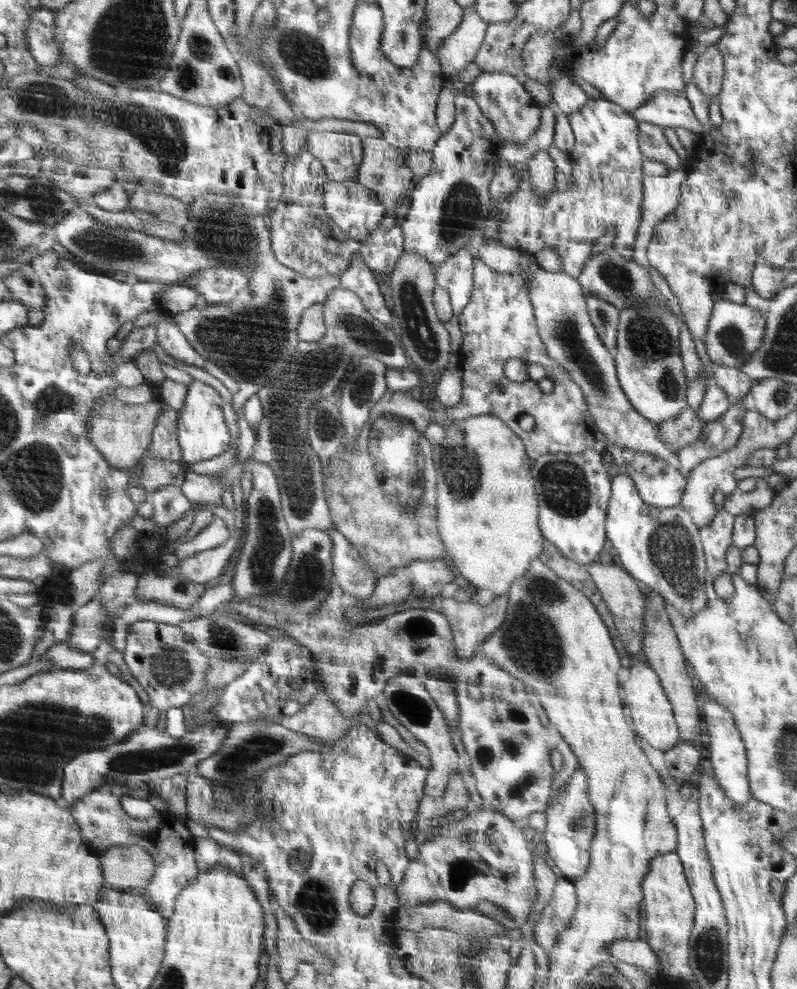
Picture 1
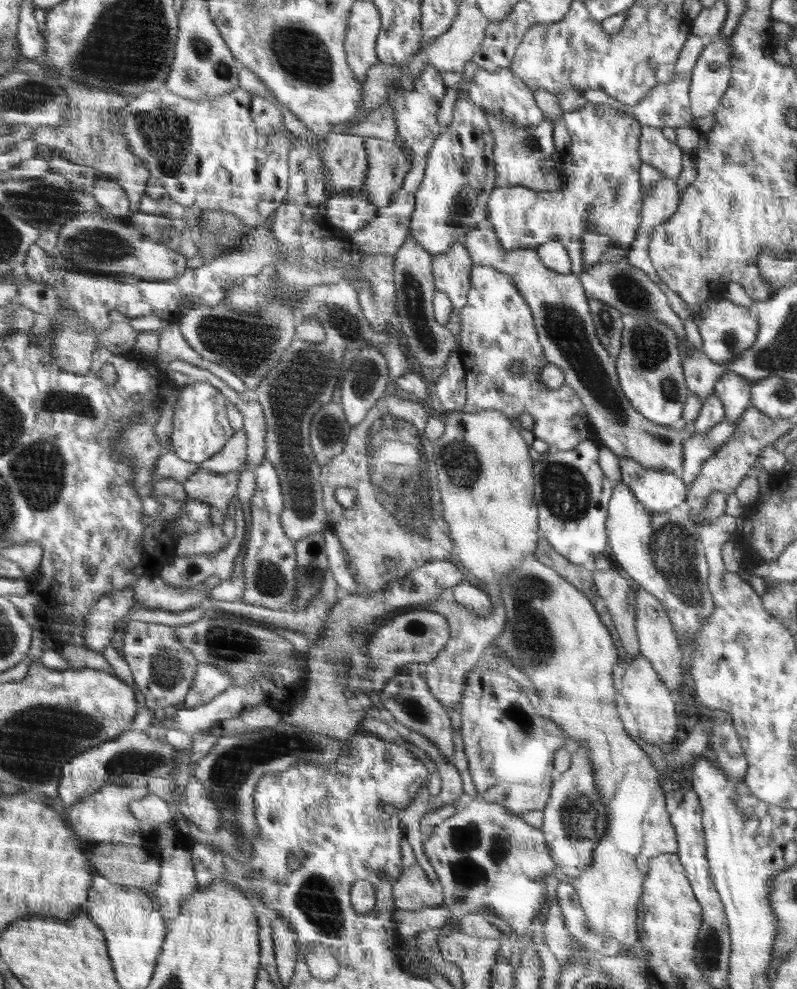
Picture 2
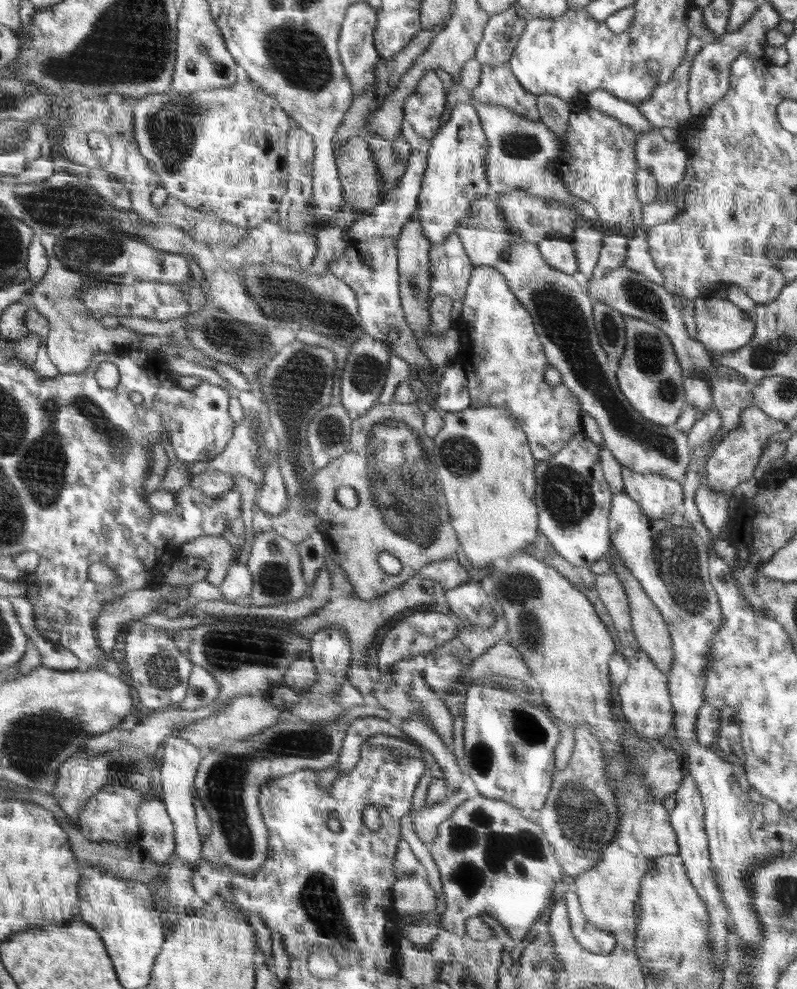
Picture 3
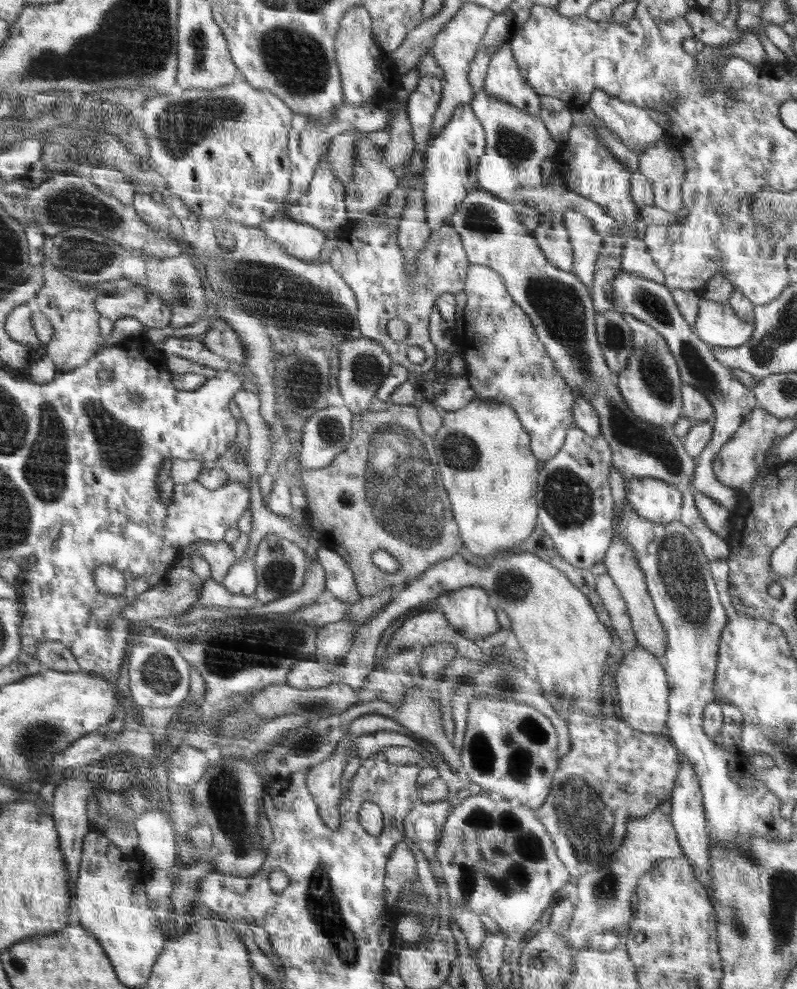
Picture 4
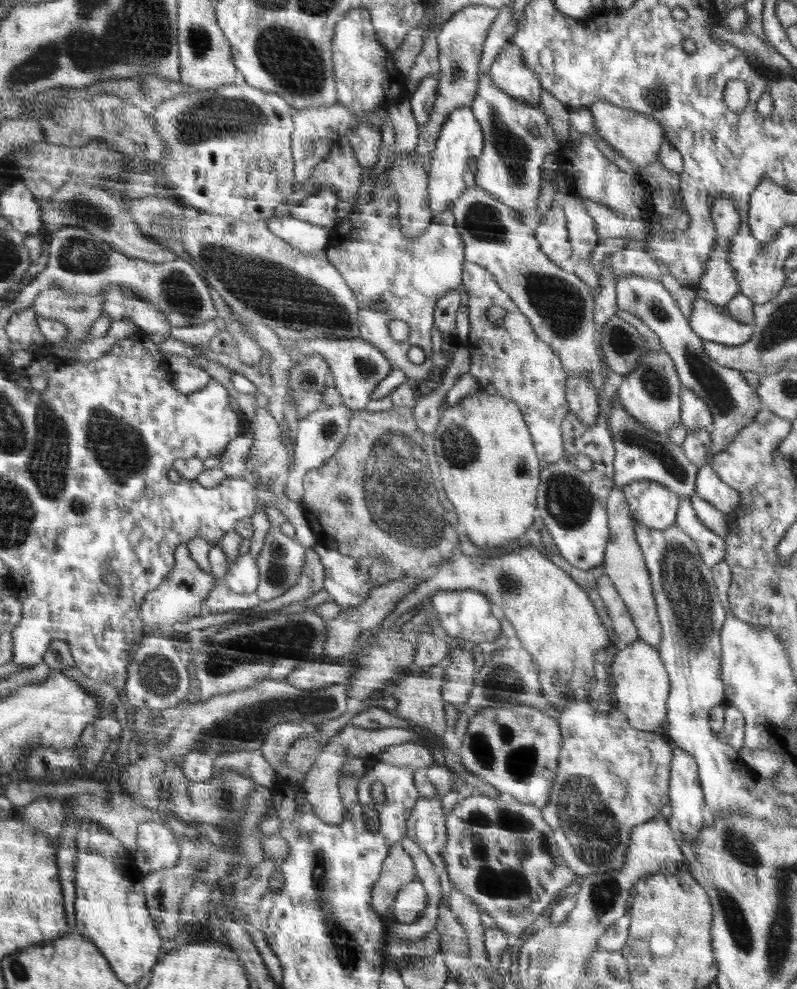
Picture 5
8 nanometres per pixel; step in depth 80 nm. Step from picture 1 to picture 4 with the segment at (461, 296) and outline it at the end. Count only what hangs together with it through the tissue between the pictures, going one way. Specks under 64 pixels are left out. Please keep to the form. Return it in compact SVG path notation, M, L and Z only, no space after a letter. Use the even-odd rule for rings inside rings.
M380 208L370 210L369 215L359 219L360 228L352 228L348 236L342 238L340 248L332 254L329 264L345 279L357 298L357 321L361 336L380 341L381 347L390 357L392 364L406 366L413 377L430 371L437 361L434 343L429 337L429 316L436 300L446 293L454 294L464 291L466 274L468 274L468 258L460 236L451 226L451 219L438 232L431 232L424 244L422 254L418 256L416 274L410 277L409 266L405 264L400 242L397 238L399 228L394 224L380 224ZM393 318L399 318L409 324L409 333L405 340L394 341L388 336L386 324ZM418 346L425 352L422 364L409 361L408 348Z

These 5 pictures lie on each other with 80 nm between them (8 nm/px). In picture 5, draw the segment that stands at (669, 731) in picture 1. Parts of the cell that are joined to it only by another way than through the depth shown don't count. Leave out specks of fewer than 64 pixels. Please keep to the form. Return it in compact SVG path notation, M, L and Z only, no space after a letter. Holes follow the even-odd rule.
M645 640L618 646L610 657L612 678L616 680L616 708L626 716L628 724L644 732L663 732L667 719L669 676L659 652Z

